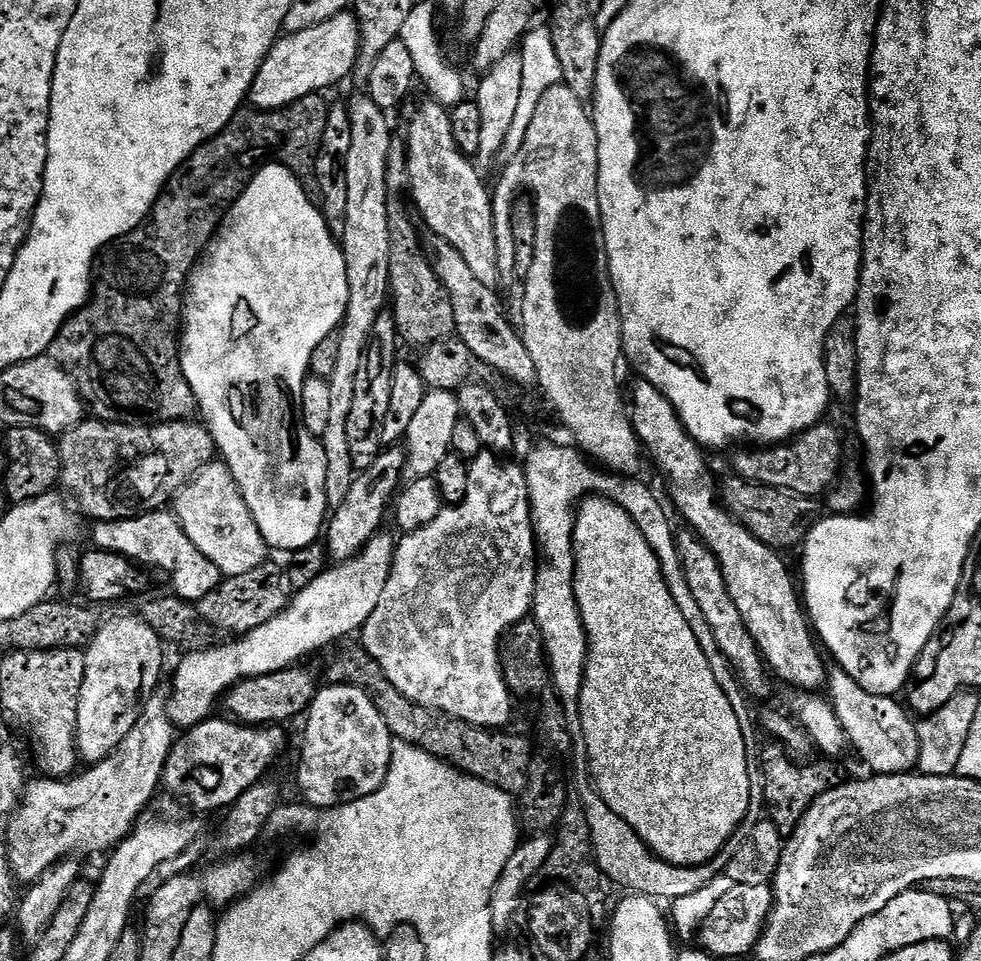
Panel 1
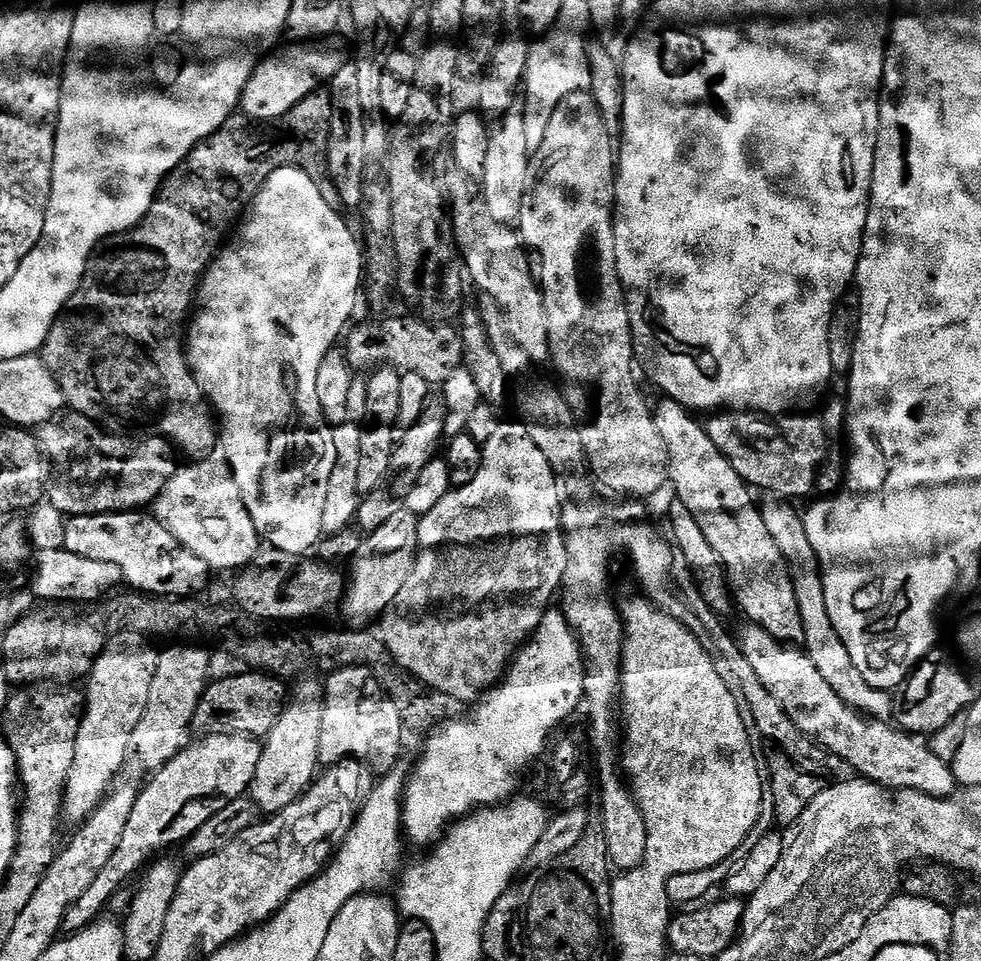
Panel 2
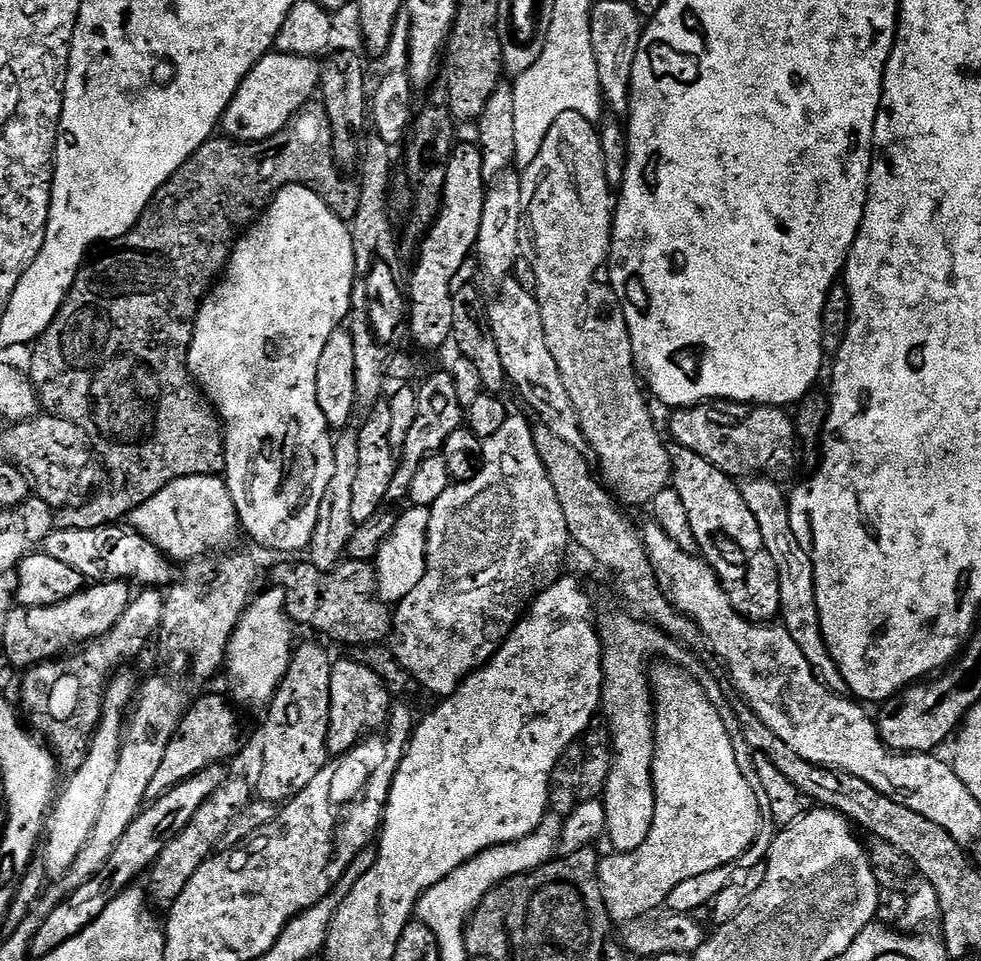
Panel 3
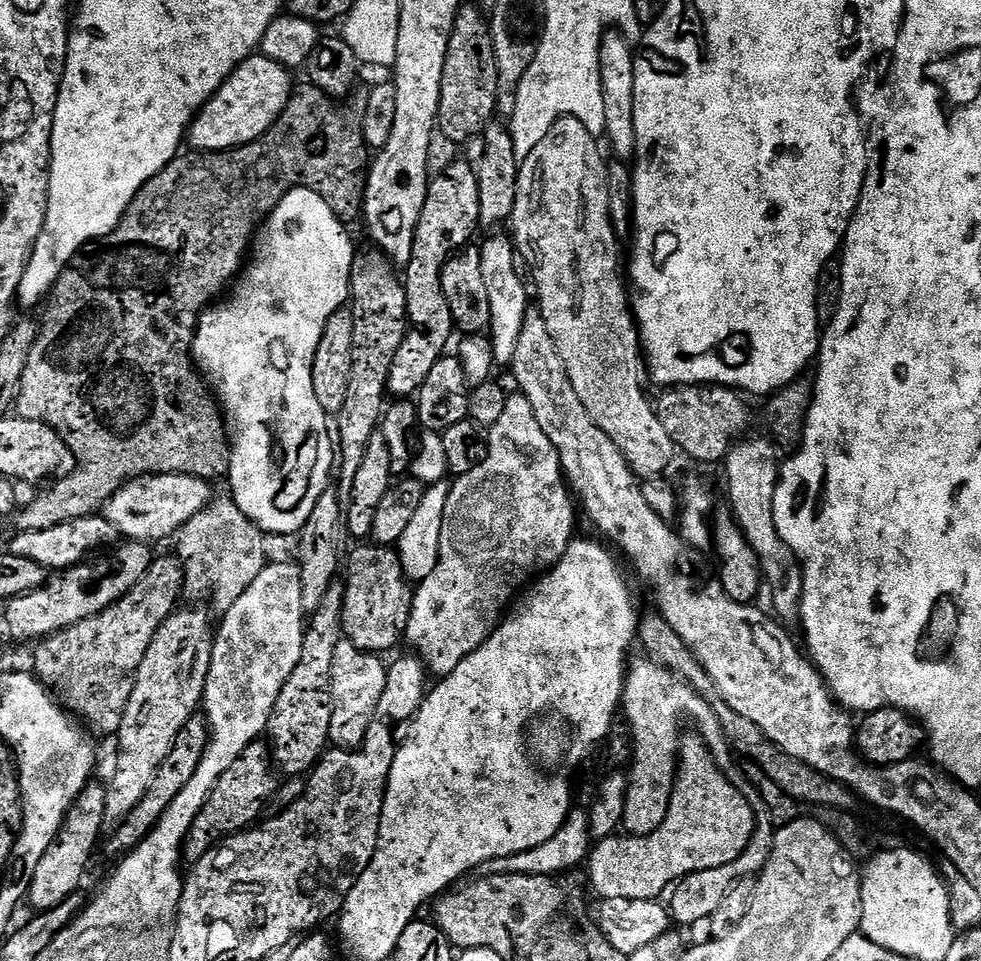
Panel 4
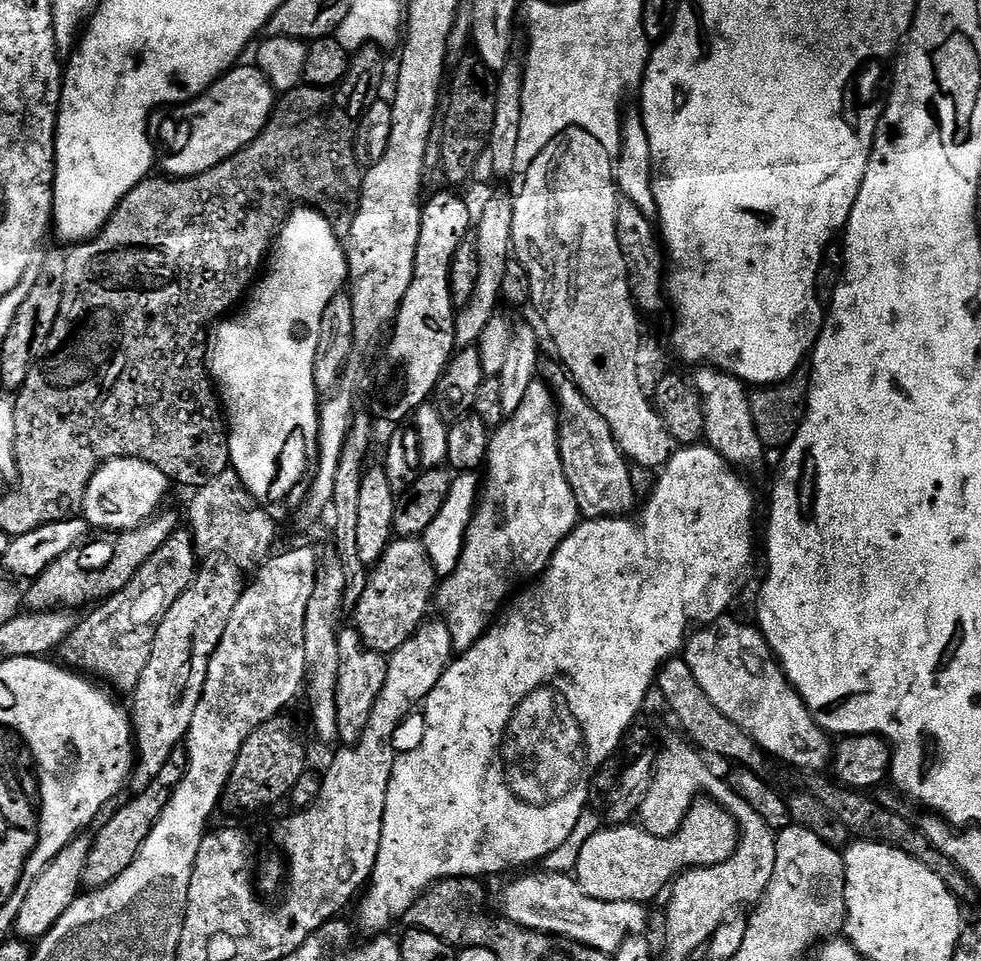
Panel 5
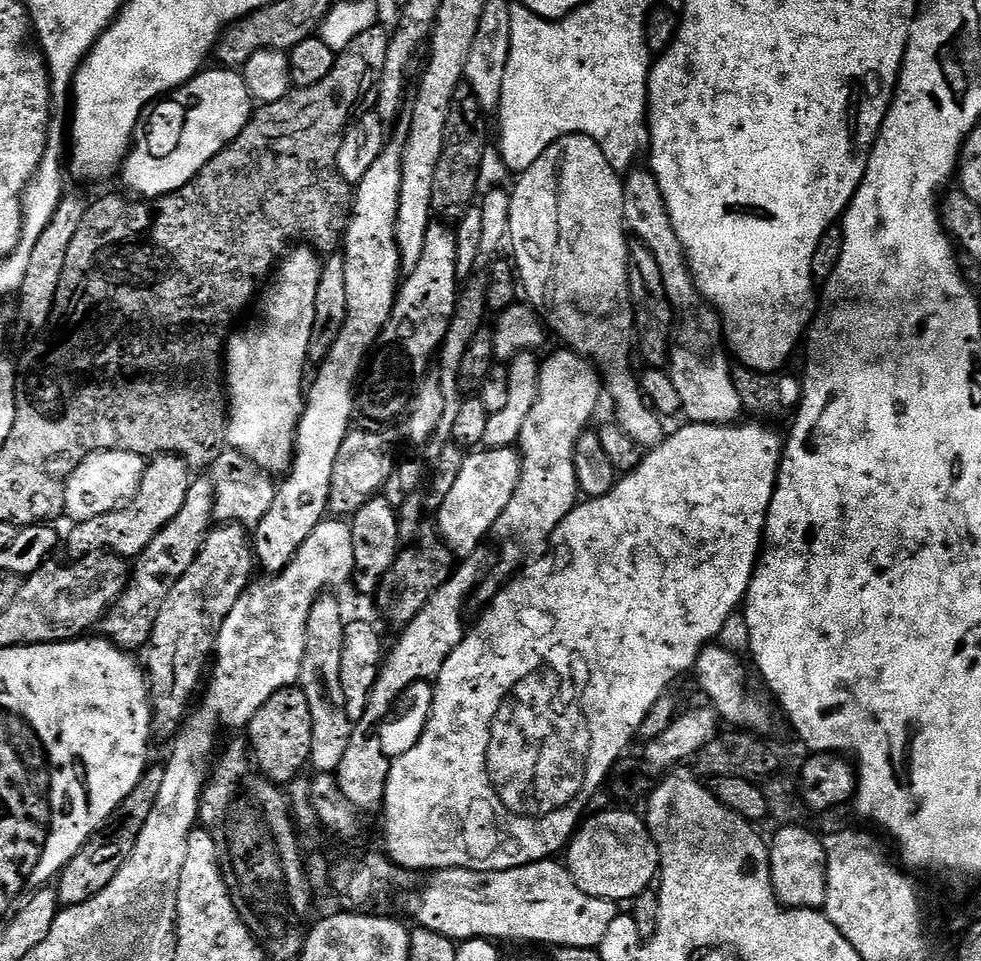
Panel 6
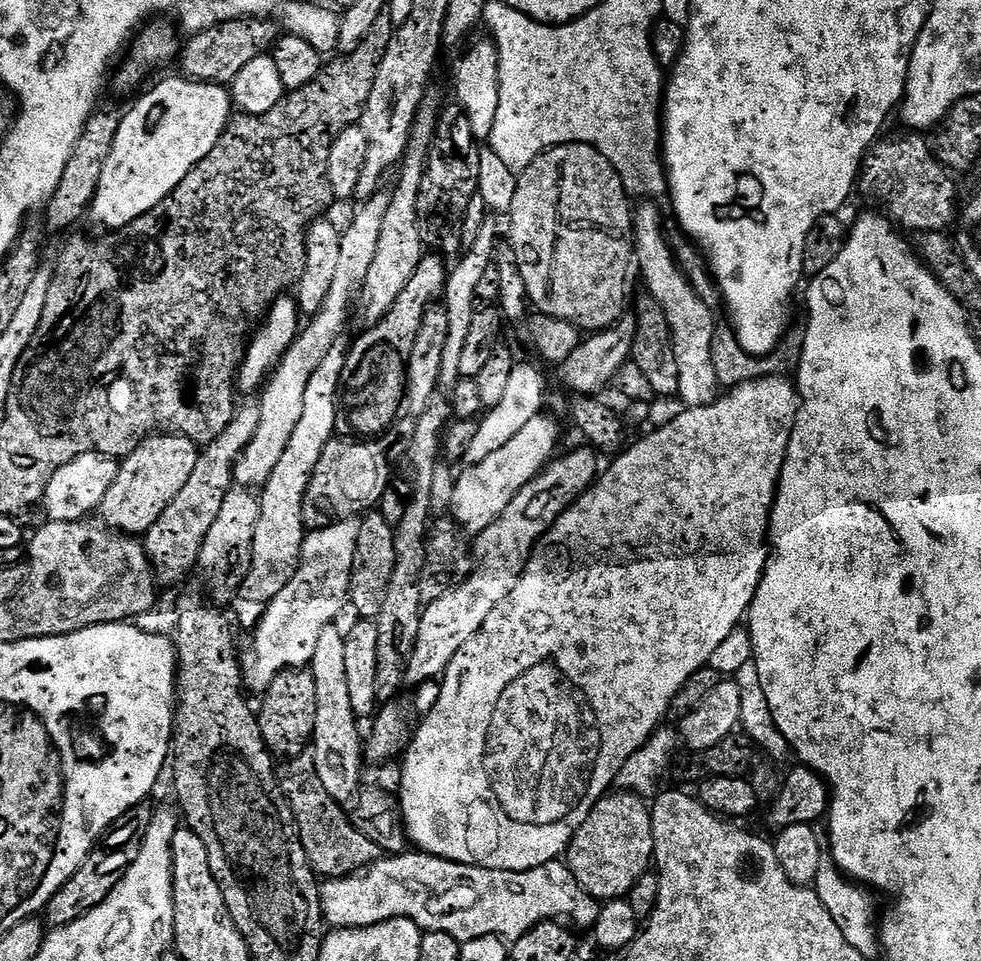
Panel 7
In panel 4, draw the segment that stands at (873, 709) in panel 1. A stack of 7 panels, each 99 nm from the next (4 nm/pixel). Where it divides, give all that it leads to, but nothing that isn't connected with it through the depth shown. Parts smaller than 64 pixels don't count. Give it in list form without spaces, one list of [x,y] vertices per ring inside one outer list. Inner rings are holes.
[[[744,438],[733,444],[722,461],[724,476],[728,479],[728,500],[732,503],[730,511],[740,525],[746,542],[750,542],[754,554],[760,560],[761,573],[767,579],[768,576],[772,579],[771,611],[785,625],[795,625],[800,619],[800,600],[804,597],[804,570],[790,546],[786,546],[786,542],[778,534],[778,526],[774,524],[774,492],[780,481],[781,466],[781,461],[776,460],[778,448],[768,438],[748,439]]]

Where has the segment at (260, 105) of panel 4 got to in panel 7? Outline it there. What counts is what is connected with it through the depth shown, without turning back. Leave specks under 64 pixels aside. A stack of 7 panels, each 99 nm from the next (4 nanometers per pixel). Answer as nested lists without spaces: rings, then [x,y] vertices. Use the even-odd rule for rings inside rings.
[[[177,74],[154,85],[128,113],[123,113],[112,153],[102,174],[102,182],[96,197],[92,199],[91,219],[96,219],[104,228],[124,230],[157,208],[194,169],[200,167],[203,160],[208,159],[208,155],[227,132],[233,116],[234,99],[231,91],[223,84],[204,84],[200,80]]]

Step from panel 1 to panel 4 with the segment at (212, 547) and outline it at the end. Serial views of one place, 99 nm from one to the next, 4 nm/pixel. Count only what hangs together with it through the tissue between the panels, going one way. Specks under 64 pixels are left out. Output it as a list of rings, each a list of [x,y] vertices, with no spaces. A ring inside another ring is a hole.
[[[150,476],[130,480],[112,495],[106,505],[106,520],[132,542],[153,542],[175,537],[184,524],[214,499],[213,485],[197,476]],[[112,523],[112,524],[111,524]]]

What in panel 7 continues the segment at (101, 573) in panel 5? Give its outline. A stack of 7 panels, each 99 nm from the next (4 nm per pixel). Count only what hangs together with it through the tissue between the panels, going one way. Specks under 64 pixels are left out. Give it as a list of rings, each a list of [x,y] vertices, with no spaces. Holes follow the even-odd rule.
[[[157,434],[149,437],[138,450],[123,457],[120,473],[106,498],[100,503],[99,519],[107,527],[133,538],[147,534],[154,522],[162,518],[170,502],[178,498],[182,486],[186,486],[186,482],[192,480],[194,466],[198,466],[200,454],[201,449],[198,445],[185,436]]]

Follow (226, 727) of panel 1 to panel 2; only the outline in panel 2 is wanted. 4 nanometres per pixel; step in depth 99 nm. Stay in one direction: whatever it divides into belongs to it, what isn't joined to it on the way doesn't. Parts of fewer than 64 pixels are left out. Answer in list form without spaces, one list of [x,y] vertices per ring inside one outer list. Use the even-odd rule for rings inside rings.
[[[220,732],[217,736],[201,735],[193,739],[171,762],[162,765],[149,779],[152,781],[144,789],[142,787],[139,789],[134,802],[134,811],[130,813],[130,822],[126,822],[122,842],[118,842],[118,850],[114,850],[110,862],[106,862],[106,867],[100,871],[98,878],[94,878],[93,884],[86,889],[86,894],[82,894],[82,898],[78,898],[78,902],[74,902],[70,910],[66,910],[63,931],[75,934],[97,923],[102,916],[100,911],[115,898],[116,891],[131,876],[139,877],[147,869],[153,857],[160,854],[155,852],[160,852],[171,844],[183,845],[200,827],[210,821],[210,818],[220,810],[224,810],[230,802],[243,797],[254,782],[254,770],[258,770],[258,758],[262,758],[262,744],[259,739]]]

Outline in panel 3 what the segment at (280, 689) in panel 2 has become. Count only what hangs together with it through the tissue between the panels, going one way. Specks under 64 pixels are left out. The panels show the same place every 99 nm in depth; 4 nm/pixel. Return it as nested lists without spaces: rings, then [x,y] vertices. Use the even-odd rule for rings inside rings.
[[[227,695],[200,696],[196,704],[189,703],[184,709],[184,716],[176,727],[170,746],[166,746],[166,755],[162,757],[159,769],[154,774],[154,782],[146,790],[146,801],[162,798],[174,786],[194,778],[202,770],[215,768],[228,760],[239,750],[240,728],[236,725],[236,712],[233,701]]]

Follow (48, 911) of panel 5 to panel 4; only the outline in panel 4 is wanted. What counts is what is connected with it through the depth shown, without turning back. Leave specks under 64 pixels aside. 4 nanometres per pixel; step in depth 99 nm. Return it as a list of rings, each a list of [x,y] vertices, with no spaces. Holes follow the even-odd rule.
[[[89,783],[88,787],[80,793],[80,797],[72,803],[54,842],[50,842],[50,850],[42,854],[42,862],[38,862],[38,870],[34,870],[34,878],[28,887],[26,900],[27,903],[33,904],[36,912],[50,910],[66,902],[66,898],[77,895],[79,888],[76,887],[83,882],[92,855],[98,852],[98,845],[102,840],[100,832],[105,831],[106,798],[105,785],[96,783]]]

